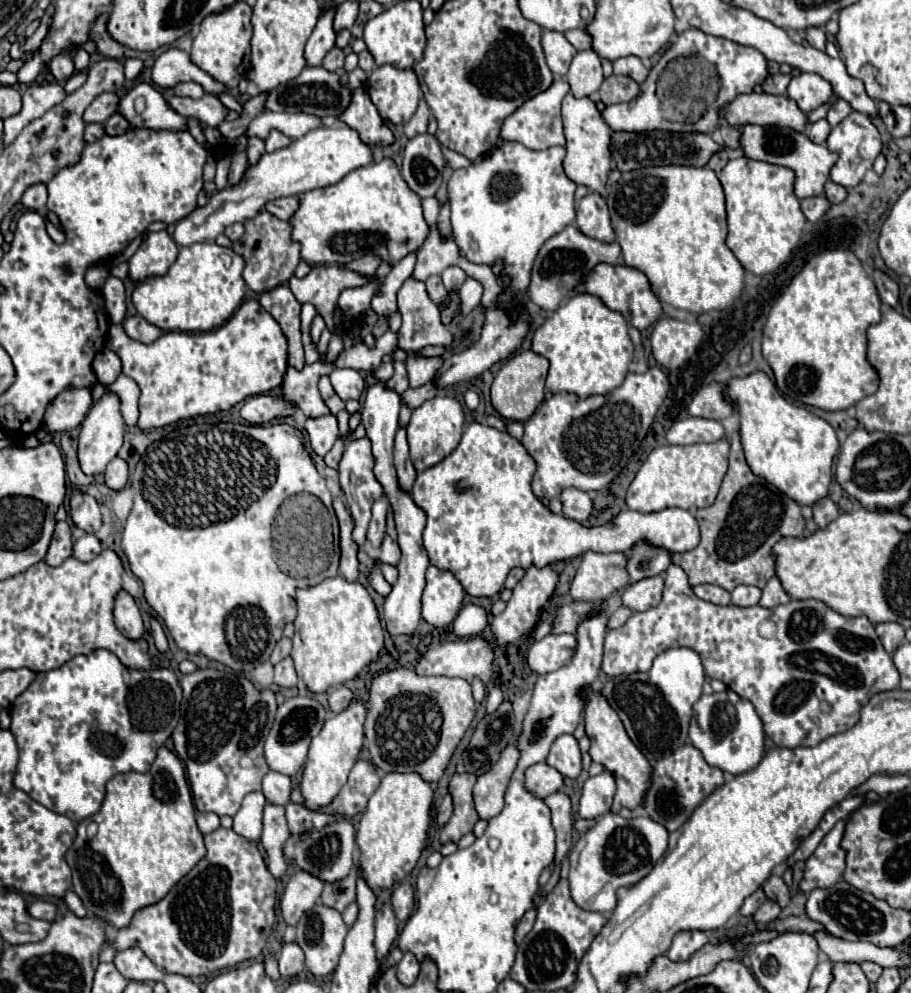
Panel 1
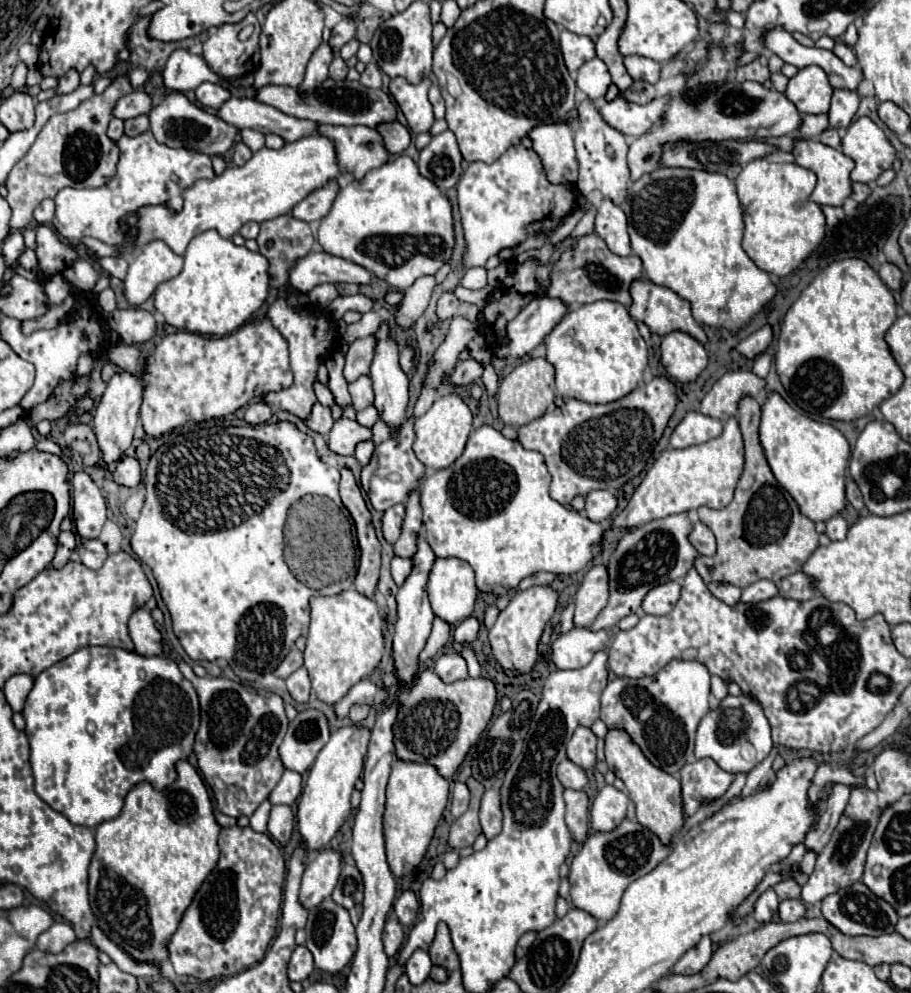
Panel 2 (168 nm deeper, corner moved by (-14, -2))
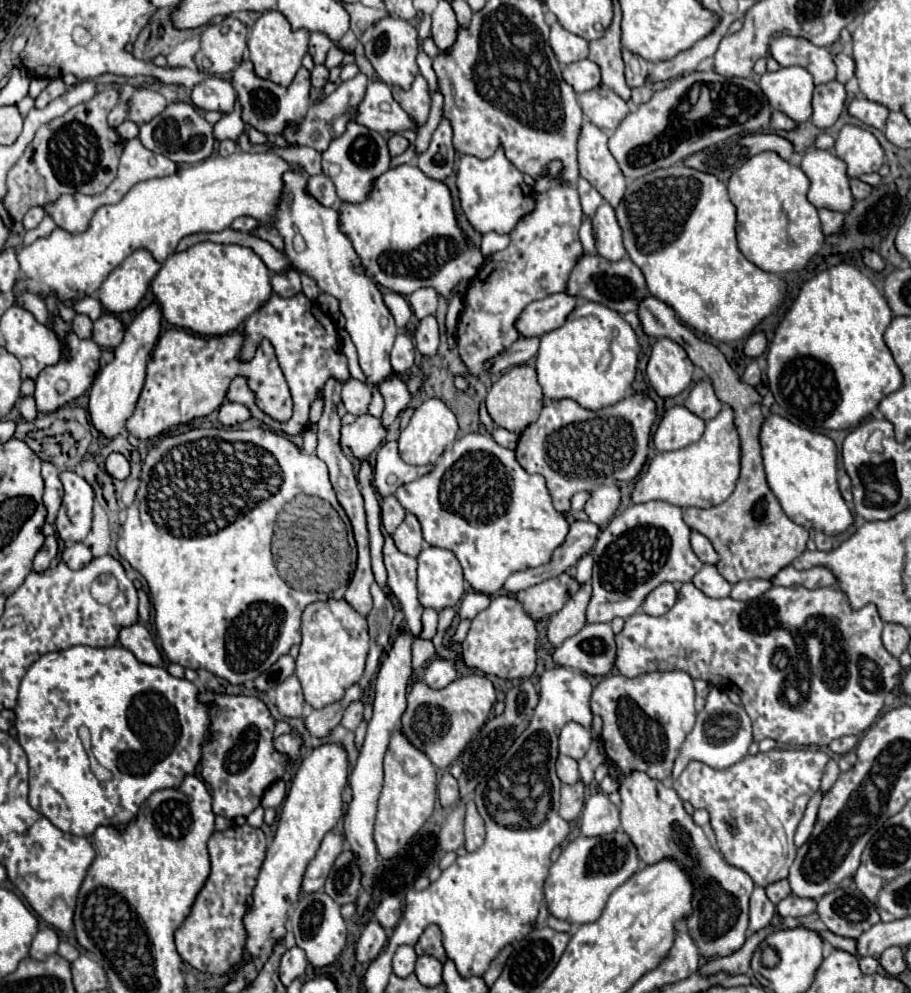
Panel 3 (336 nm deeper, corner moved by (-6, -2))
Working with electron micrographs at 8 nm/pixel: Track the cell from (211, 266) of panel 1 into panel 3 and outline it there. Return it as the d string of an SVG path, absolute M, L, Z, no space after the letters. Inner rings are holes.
M201 241L185 251L173 253L151 283L155 301L165 321L199 335L225 335L269 299L271 273L251 249L241 245L219 245Z

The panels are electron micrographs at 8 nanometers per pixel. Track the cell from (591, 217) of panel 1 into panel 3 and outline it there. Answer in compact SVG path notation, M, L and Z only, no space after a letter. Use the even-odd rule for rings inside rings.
M603 203L597 209L593 217L593 235L595 235L595 245L599 255L611 261L625 257L621 227L615 219L615 209L609 203Z

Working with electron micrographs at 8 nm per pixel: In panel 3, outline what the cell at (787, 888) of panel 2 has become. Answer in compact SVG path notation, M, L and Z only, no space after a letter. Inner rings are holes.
M783 879L783 881L777 881L777 883L771 883L769 887L765 887L765 891L767 891L767 897L771 899L771 903L779 903L781 899L785 899L787 895L791 895L791 887L789 887L789 883Z

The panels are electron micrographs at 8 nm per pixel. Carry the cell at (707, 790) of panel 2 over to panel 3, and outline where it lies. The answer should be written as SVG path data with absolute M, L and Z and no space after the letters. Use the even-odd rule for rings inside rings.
M771 749L755 757L747 755L723 771L691 761L673 783L673 789L695 809L709 811L711 827L725 861L749 873L755 885L767 887L769 883L789 877L797 853L793 845L797 825L803 819L809 799L819 791L829 759L825 751Z

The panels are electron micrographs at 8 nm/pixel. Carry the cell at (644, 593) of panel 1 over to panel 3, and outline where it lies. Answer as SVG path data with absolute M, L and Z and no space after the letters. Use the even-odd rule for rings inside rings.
M661 583L659 587L655 587L643 601L641 609L643 613L647 615L653 615L653 617L661 617L665 615L677 601L677 591L671 583Z

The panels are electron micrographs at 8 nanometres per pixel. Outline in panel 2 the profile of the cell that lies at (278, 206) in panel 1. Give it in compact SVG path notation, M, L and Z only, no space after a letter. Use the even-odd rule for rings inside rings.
M331 179L327 185L323 185L321 189L315 189L299 205L295 205L293 217L307 221L307 223L315 221L315 219L323 219L331 211L331 205L333 205L339 189L341 189L341 183L337 179Z

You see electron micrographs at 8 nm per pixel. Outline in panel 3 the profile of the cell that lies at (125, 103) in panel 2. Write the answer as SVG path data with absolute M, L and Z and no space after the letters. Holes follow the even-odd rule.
M135 89L135 93L129 97L127 105L129 105L127 119L141 125L141 123L151 121L155 115L159 115L163 111L163 107L167 107L167 101L157 91Z

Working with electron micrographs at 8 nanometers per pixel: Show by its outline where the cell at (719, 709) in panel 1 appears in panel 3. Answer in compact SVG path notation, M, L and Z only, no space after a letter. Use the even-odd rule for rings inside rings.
M711 687L705 709L701 713L697 713L697 723L691 729L691 733L687 735L679 757L675 759L673 777L679 777L681 771L689 765L689 761L707 763L713 769L727 769L727 767L739 763L747 755L751 743L753 743L753 727L751 727L751 719L747 715L747 711L743 709L743 705L731 703L723 689Z

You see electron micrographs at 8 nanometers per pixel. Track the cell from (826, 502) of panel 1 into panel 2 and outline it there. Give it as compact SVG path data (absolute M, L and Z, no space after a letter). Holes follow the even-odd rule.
M835 515L833 519L829 519L829 521L827 521L827 531L825 531L825 535L827 535L831 541L841 541L841 539L845 539L845 535L847 535L847 523L845 523L845 519L843 519L841 515Z

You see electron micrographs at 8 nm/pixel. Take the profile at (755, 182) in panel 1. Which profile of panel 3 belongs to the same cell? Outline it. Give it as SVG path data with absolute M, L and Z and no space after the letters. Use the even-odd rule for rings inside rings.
M755 155L729 177L727 187L737 209L739 251L759 269L767 273L799 271L821 249L821 223L817 209L807 201L809 177L801 167L779 159L779 155Z

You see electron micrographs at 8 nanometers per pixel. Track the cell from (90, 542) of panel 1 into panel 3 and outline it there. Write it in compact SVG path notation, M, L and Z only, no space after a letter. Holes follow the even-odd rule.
M69 543L61 555L61 559L71 567L71 569L83 569L85 565L91 563L93 555L91 549L85 543Z

